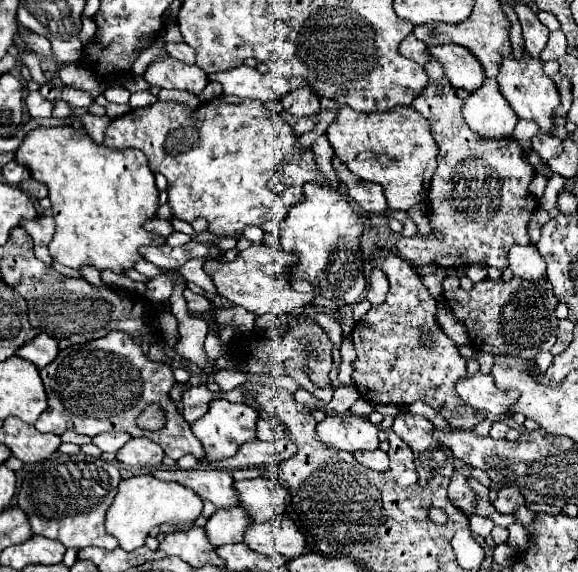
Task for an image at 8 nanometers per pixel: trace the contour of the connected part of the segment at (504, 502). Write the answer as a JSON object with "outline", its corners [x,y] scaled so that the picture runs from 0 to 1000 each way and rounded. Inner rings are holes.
{"outline":[[[867,850],[860,860],[860,871],[853,878],[856,892],[867,899],[888,899],[894,885],[908,881],[908,871],[901,867],[901,860],[891,850]]]}

